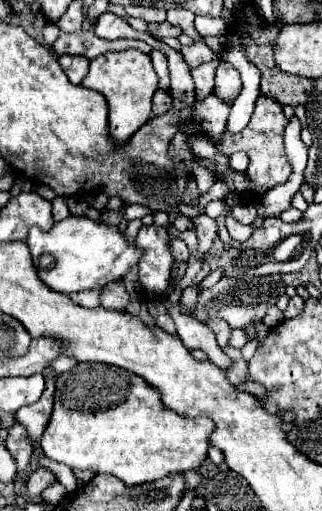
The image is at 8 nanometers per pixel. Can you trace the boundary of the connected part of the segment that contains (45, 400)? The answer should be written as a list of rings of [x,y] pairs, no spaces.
[[[46,376],[46,388],[42,392],[42,398],[36,404],[30,404],[30,406],[20,408],[16,412],[16,420],[22,426],[26,426],[32,442],[40,440],[40,436],[42,436],[46,424],[48,424],[52,404],[54,404],[54,376]]]

